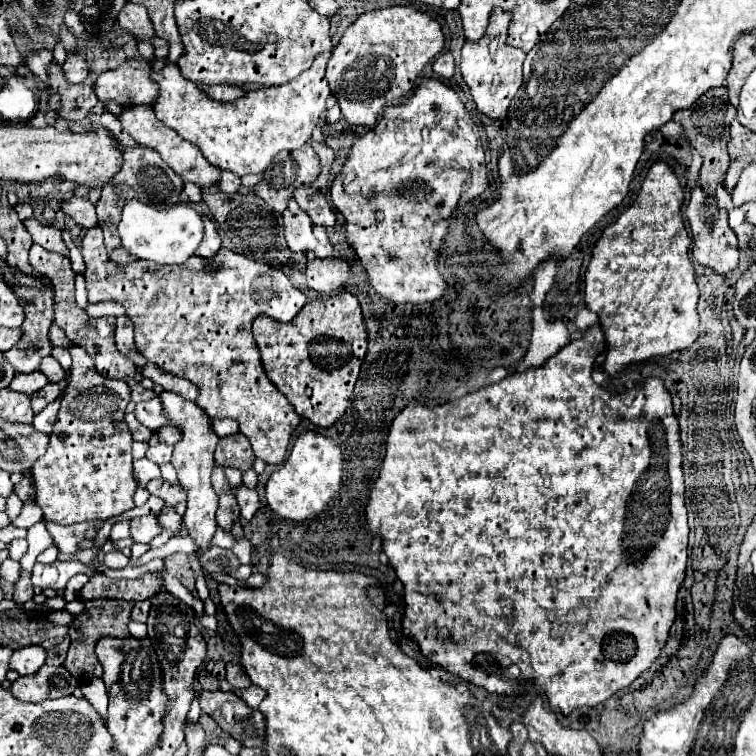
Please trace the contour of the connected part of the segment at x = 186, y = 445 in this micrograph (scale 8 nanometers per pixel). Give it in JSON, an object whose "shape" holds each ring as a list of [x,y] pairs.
{"shape":[[[162,391],[160,395],[162,407],[164,407],[164,415],[168,419],[168,423],[176,429],[180,429],[180,441],[174,445],[174,455],[172,455],[172,465],[178,473],[180,485],[186,489],[188,499],[186,499],[186,513],[184,513],[184,521],[188,527],[190,537],[198,543],[198,555],[202,555],[208,547],[210,547],[210,539],[216,531],[216,521],[214,521],[214,513],[218,509],[218,495],[214,493],[212,485],[210,485],[210,475],[214,471],[214,449],[218,445],[218,435],[212,429],[212,419],[194,403],[188,399],[182,399],[178,393],[172,391]]]}

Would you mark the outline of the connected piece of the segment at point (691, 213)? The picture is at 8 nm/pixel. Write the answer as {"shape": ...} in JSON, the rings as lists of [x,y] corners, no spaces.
{"shape":[[[694,187],[690,201],[686,205],[684,217],[686,217],[690,233],[692,233],[692,255],[694,255],[694,259],[704,267],[714,269],[720,275],[730,273],[738,265],[740,253],[738,253],[738,247],[736,247],[738,239],[736,239],[734,231],[728,227],[726,211],[720,211],[716,207],[716,199],[708,199],[706,193],[700,187]]]}

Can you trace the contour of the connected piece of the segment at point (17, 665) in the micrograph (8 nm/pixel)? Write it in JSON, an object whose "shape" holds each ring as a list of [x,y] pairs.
{"shape":[[[40,645],[22,647],[12,653],[10,669],[18,671],[20,675],[32,675],[46,663],[46,651]]]}

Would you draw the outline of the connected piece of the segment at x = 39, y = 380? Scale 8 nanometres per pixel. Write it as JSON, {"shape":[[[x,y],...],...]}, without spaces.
{"shape":[[[34,371],[34,373],[16,373],[16,377],[10,383],[10,389],[18,391],[18,393],[24,393],[24,395],[32,395],[32,393],[40,391],[46,383],[48,383],[46,375],[42,375],[38,371]]]}

